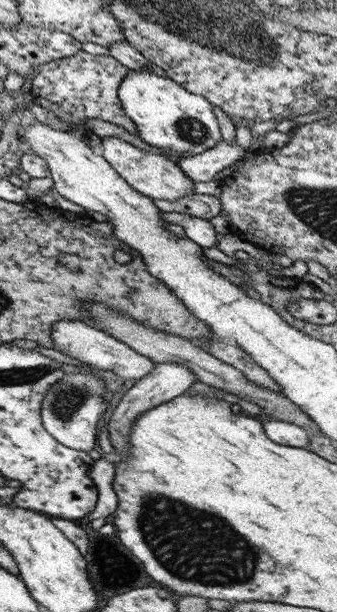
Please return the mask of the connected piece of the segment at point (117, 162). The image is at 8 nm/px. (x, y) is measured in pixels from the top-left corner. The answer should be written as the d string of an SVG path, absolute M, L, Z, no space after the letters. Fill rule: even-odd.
M116 136L95 138L95 141L101 142L103 148L101 157L117 172L120 178L125 180L128 186L141 195L151 199L175 201L194 193L194 181L182 172L177 163L171 162L165 156L145 152Z

